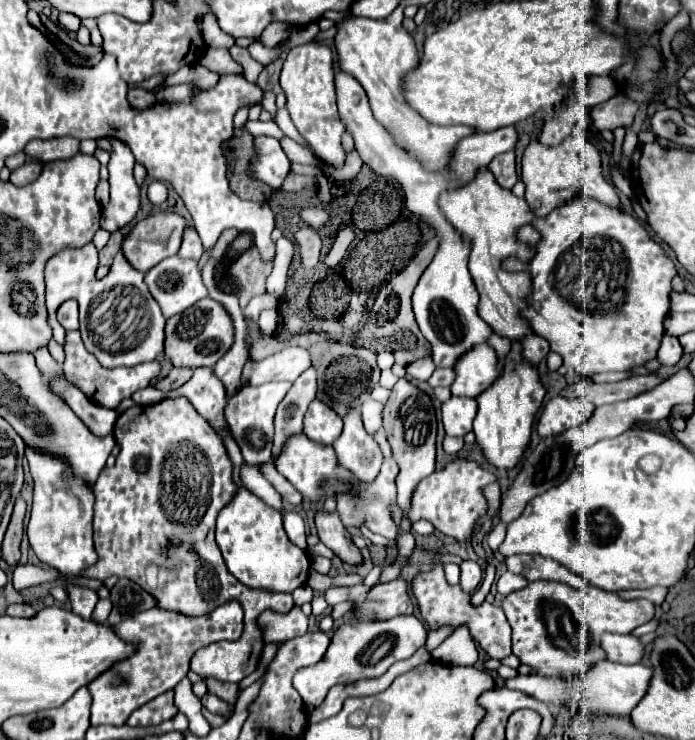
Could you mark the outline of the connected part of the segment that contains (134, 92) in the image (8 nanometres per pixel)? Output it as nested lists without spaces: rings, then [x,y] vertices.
[[[132,88],[128,92],[128,100],[134,108],[148,108],[156,102],[156,92],[154,90],[144,90],[144,88]]]

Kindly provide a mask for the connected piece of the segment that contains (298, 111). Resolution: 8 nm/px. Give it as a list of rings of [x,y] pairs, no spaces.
[[[312,40],[304,46],[298,46],[298,52],[288,52],[288,60],[284,60],[284,68],[280,74],[280,86],[288,98],[286,106],[292,116],[292,122],[302,134],[302,138],[312,146],[320,160],[340,168],[346,156],[340,142],[342,134],[346,132],[346,124],[340,120],[336,106],[332,48]]]

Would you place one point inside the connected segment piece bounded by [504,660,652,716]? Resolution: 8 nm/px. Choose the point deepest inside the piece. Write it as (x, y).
(609, 687)

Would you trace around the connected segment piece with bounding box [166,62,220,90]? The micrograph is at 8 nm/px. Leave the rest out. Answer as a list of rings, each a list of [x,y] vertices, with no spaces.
[[[196,62],[196,66],[180,68],[176,74],[168,76],[166,84],[168,84],[168,86],[172,86],[172,84],[196,84],[198,88],[208,90],[208,88],[216,86],[218,78],[220,78],[220,76],[218,76],[216,72],[210,72],[208,68],[204,68],[202,64]]]

